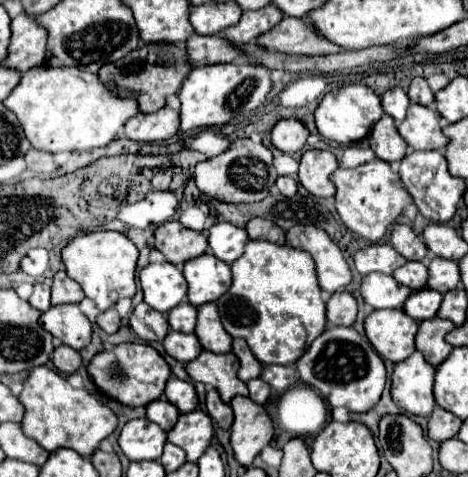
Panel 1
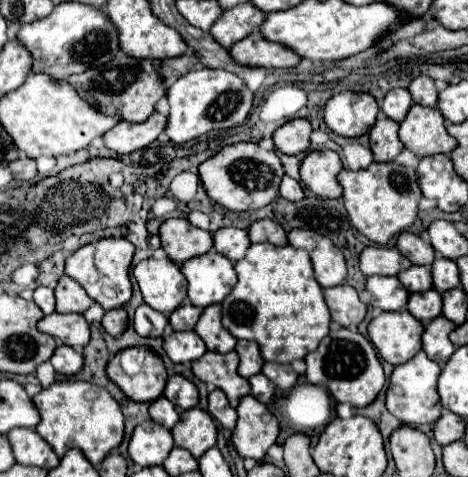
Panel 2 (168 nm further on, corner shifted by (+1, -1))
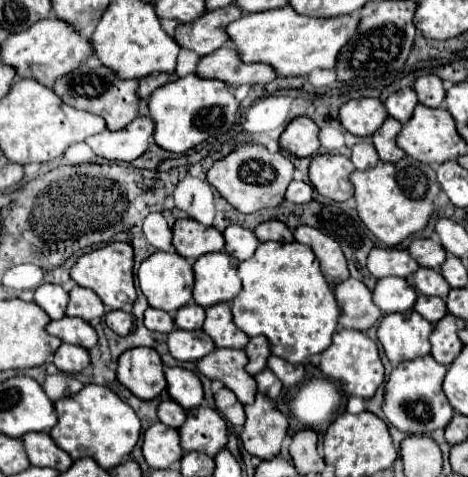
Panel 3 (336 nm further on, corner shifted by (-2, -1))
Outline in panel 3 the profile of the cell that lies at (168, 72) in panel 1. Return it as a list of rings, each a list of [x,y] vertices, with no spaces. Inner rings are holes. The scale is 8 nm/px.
[[[97,66],[95,70],[93,68],[77,68],[71,74],[57,78],[53,84],[53,92],[65,104],[69,104],[77,110],[85,110],[85,112],[101,116],[107,124],[107,130],[121,130],[133,118],[137,118],[137,104],[139,104],[137,88],[139,88],[137,80],[119,80],[105,66]],[[87,76],[91,76],[89,82],[87,82]]]

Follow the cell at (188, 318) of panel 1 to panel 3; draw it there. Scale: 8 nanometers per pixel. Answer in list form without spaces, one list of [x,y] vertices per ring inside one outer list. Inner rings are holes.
[[[189,302],[175,314],[175,324],[181,330],[201,330],[203,320],[205,320],[205,308],[195,302]]]

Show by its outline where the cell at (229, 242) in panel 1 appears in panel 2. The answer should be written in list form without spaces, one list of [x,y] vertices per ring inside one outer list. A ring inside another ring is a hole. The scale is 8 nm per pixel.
[[[220,228],[214,232],[214,250],[218,254],[224,254],[232,262],[244,258],[248,246],[250,238],[248,232],[242,228]]]

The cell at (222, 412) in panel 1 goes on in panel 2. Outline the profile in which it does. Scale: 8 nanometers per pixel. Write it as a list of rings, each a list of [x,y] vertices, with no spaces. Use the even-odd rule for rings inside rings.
[[[212,390],[208,394],[208,412],[222,426],[232,430],[236,426],[236,410],[228,404],[226,394],[222,390]]]

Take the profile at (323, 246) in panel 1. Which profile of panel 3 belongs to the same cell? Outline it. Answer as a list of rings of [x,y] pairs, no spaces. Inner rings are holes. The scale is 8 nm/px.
[[[299,226],[293,230],[293,234],[295,234],[297,242],[307,244],[315,252],[315,256],[321,264],[321,272],[329,284],[339,284],[349,278],[347,260],[341,252],[341,246],[333,238],[325,236],[323,232],[319,232],[313,226]]]

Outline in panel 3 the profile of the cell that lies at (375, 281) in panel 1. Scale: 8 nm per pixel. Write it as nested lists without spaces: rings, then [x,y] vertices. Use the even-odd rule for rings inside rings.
[[[383,278],[377,282],[373,298],[383,314],[391,314],[411,310],[415,306],[417,294],[411,290],[405,278]]]

